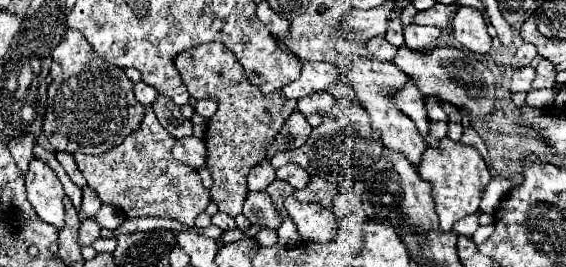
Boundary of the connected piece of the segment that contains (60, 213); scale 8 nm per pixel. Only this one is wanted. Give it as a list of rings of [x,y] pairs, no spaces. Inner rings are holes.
[[[34,156],[26,172],[28,202],[36,210],[38,218],[62,228],[64,226],[64,190],[56,172],[42,158]]]

